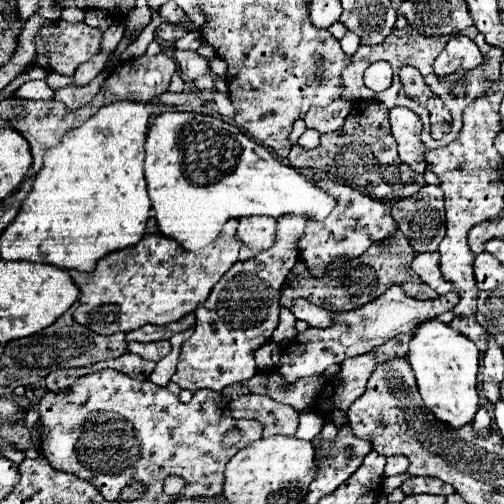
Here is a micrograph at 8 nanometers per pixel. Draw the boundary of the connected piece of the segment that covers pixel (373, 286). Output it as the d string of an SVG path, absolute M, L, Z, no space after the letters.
M396 230L392 240L384 240L384 244L374 244L364 256L360 256L356 260L336 260L336 264L332 264L332 268L328 268L326 276L320 280L310 276L308 270L298 262L292 268L292 272L286 276L286 282L282 288L284 294L280 296L280 304L290 308L292 300L302 296L326 310L352 310L354 306L362 306L362 304L378 298L380 294L384 294L390 286L394 285L400 286L406 296L416 298L416 300L436 298L438 294L432 292L422 280L418 280L418 276L408 268L412 256L414 256L414 250L412 250L410 242L404 238L404 234L400 230Z

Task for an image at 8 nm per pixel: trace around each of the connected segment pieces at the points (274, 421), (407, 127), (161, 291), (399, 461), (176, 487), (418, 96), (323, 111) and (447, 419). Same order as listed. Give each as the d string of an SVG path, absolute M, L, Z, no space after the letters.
M240 396L230 402L230 412L234 418L252 418L264 426L264 438L282 434L294 436L298 428L298 412L286 404L276 404L268 396Z
M392 108L390 124L392 124L392 136L398 142L400 160L406 162L414 172L422 174L426 170L424 164L426 148L420 142L420 130L422 130L420 118L408 108Z
M228 220L228 224L224 224L220 236L204 250L200 252L186 252L180 250L174 240L164 238L162 234L146 234L136 246L130 246L126 250L118 250L112 252L108 256L104 256L96 270L90 274L84 272L76 272L72 270L70 276L74 280L74 284L80 288L80 304L74 312L74 320L82 326L88 326L92 332L102 334L102 336L110 336L120 332L130 332L130 330L138 330L144 324L156 324L156 326L166 326L170 322L180 320L182 316L194 312L210 294L210 290L214 288L214 284L230 270L230 266L238 260L238 248L240 248L240 240L236 238L236 228L238 228L238 220Z
M390 456L388 462L386 462L386 468L384 468L384 476L394 476L394 474L400 474L400 472L406 472L408 464L410 462L404 456Z
M169 476L166 478L163 490L170 496L177 496L183 488L185 482L178 476Z
M404 66L404 68L402 68L400 80L402 80L402 84L404 84L406 94L408 94L410 98L418 100L420 104L424 104L424 96L430 96L430 94L432 94L432 92L426 90L426 84L424 84L420 72L418 72L416 68L412 68L412 66Z
M334 100L330 106L324 106L324 108L310 108L308 114L304 116L306 120L306 126L312 128L312 130L318 130L320 134L326 134L326 132L334 132L338 130L348 112L350 112L352 104L346 102L346 100Z
M428 320L420 324L420 328L414 330L414 338L410 340L410 352L408 362L416 374L420 396L426 404L426 408L444 424L450 428L462 428L474 420L474 414L478 410L478 392L476 392L476 374L478 374L478 348L466 338L458 336L456 330L448 328L448 324L442 324L438 320Z

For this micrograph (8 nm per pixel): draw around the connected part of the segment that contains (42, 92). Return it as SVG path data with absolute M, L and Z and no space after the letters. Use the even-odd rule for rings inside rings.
M28 80L16 90L14 96L32 98L32 100L50 100L50 98L54 98L54 90L44 80Z

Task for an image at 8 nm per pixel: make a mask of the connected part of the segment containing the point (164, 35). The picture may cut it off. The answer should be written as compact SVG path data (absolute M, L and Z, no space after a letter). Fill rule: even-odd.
M164 22L164 24L160 24L160 26L156 28L156 34L158 34L158 38L160 38L160 40L176 42L178 38L182 38L182 36L186 34L186 30L182 30L182 28L178 28L178 26L172 26L172 24Z

